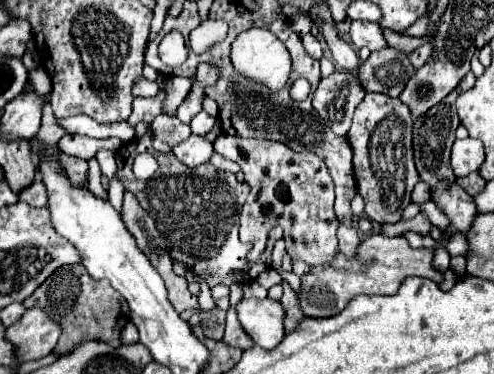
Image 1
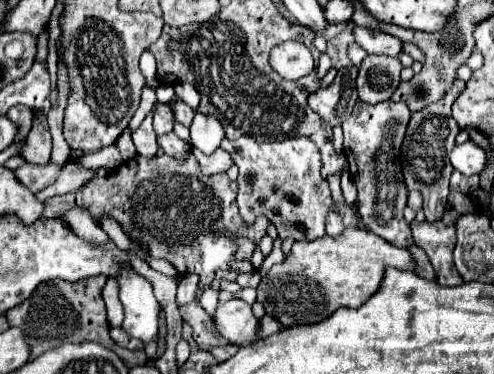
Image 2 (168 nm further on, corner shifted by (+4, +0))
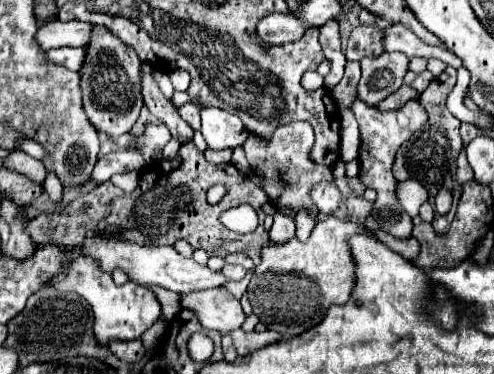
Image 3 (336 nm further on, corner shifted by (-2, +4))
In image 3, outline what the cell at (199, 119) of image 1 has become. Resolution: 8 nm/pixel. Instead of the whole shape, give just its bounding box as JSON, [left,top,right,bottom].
[201,107,249,151]

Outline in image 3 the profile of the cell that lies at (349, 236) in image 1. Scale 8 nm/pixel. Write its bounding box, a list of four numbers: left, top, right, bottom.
[311,183,341,215]

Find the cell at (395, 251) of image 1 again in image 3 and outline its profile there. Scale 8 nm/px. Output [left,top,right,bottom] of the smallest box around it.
[247,215,367,337]

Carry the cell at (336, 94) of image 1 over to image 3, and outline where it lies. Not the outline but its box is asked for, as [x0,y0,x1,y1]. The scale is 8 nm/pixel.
[331,63,361,109]

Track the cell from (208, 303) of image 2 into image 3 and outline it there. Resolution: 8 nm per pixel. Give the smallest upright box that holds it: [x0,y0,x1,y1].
[224,270,253,300]

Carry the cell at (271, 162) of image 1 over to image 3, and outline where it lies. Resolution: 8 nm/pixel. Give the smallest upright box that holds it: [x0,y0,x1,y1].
[243,121,333,215]

